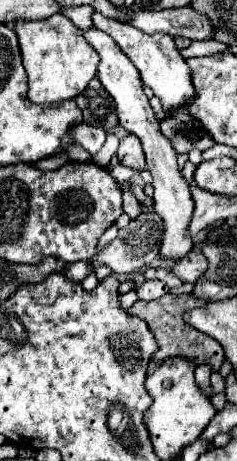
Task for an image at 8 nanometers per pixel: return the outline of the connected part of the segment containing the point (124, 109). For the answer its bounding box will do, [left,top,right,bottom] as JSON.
[82,28,194,260]

